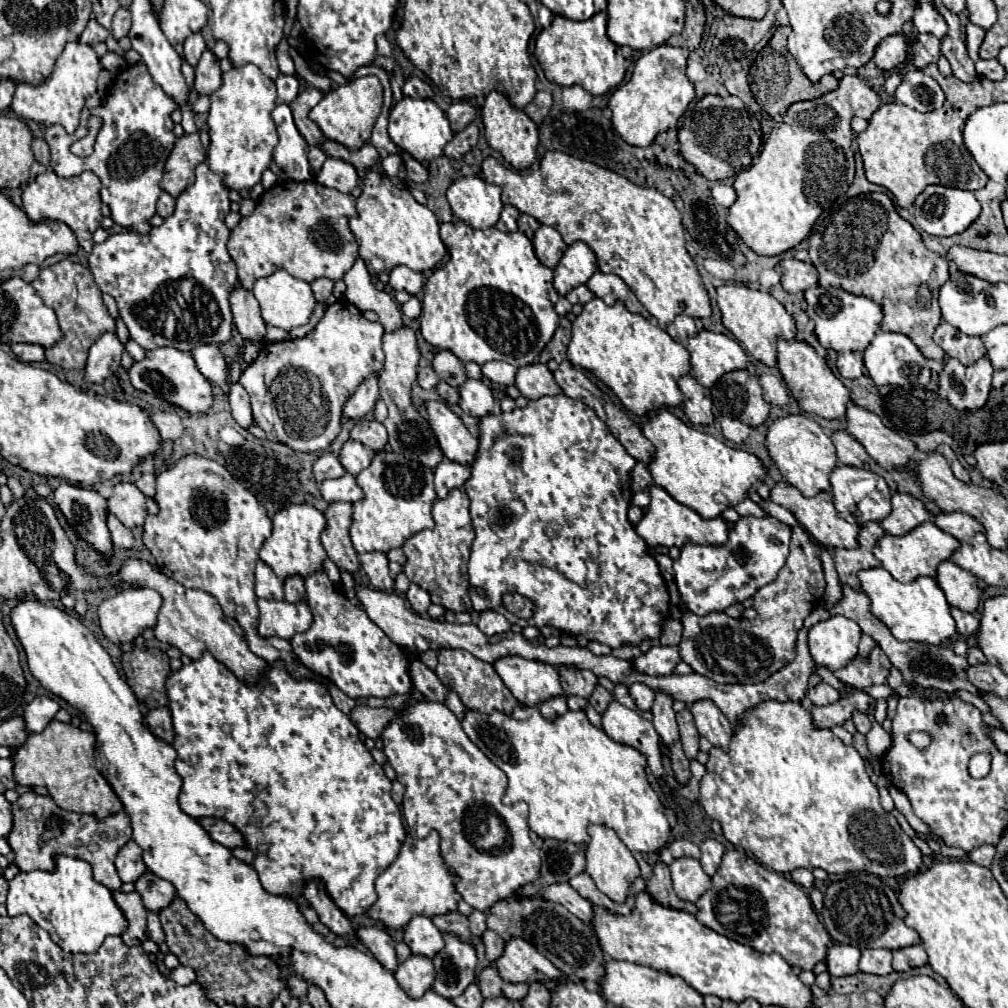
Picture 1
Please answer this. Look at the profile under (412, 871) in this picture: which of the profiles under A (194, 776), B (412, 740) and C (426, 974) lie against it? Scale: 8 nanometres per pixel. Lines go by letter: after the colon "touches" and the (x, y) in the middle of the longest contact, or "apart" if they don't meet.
A: touches (382, 872)
B: touches (442, 857)
C: apart

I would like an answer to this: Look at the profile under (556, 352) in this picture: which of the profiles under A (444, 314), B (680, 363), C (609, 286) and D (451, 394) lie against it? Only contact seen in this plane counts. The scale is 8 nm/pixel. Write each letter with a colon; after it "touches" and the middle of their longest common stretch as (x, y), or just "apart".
A: touches (550, 340)
B: touches (570, 340)
C: apart
D: apart

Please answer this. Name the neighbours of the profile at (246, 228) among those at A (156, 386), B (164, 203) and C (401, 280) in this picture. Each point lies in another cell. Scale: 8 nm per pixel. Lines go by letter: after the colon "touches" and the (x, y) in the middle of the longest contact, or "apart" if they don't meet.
A: apart
B: apart
C: apart

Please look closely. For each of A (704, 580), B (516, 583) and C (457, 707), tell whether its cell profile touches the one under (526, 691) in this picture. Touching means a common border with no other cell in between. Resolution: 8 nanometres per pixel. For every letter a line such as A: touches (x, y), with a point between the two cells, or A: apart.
A: apart
B: apart
C: apart

